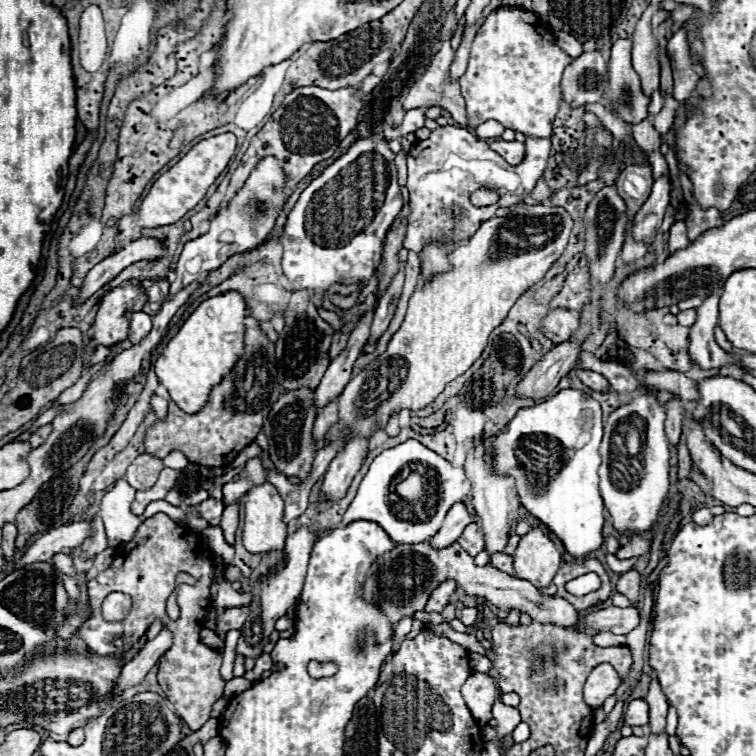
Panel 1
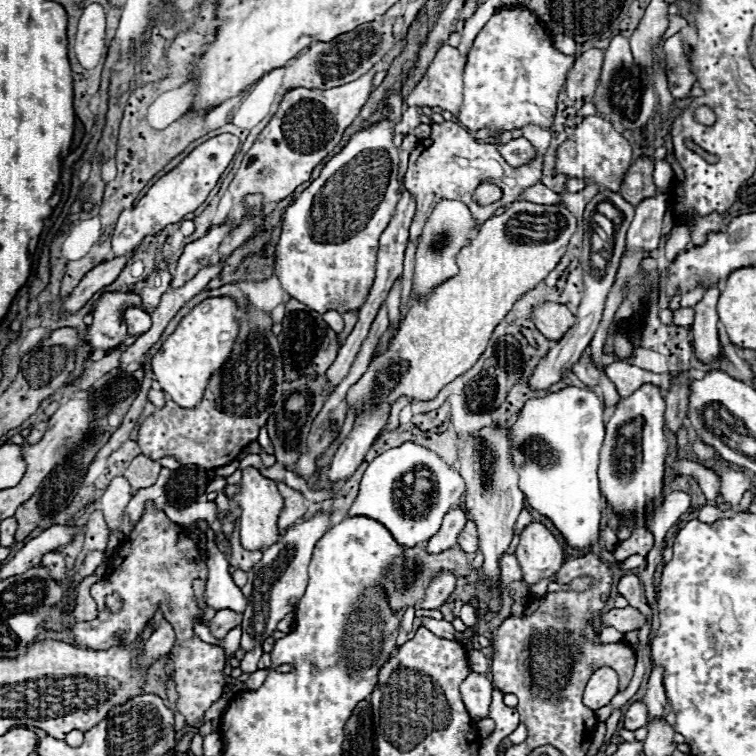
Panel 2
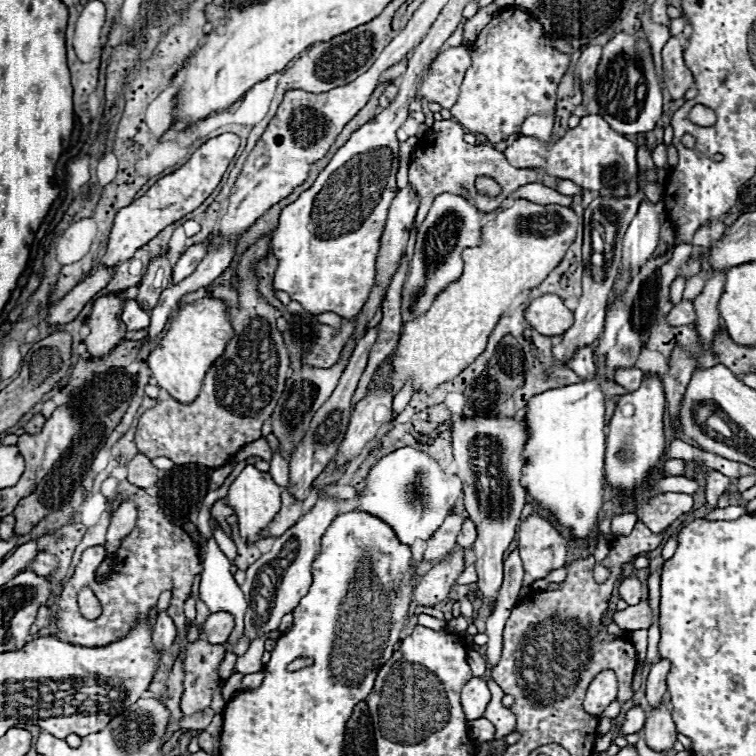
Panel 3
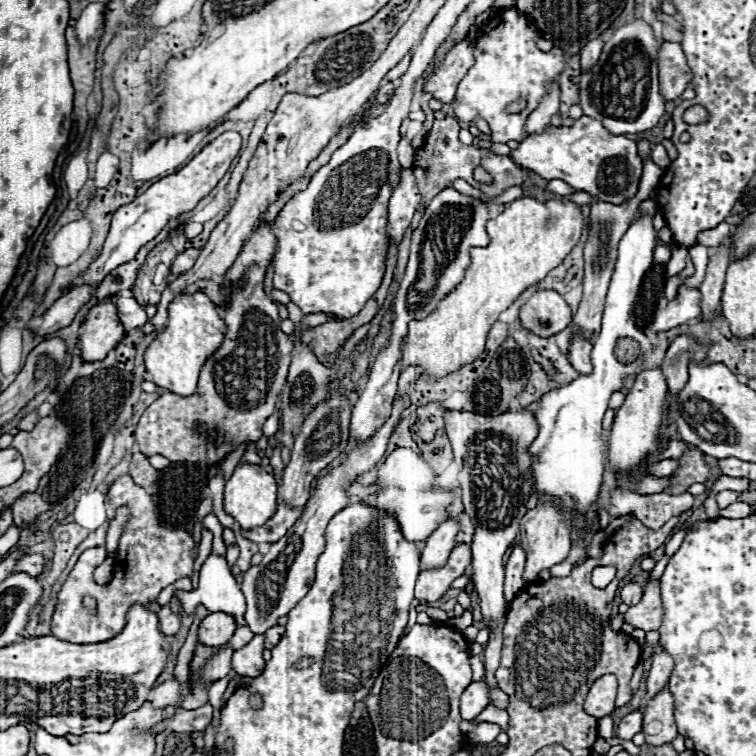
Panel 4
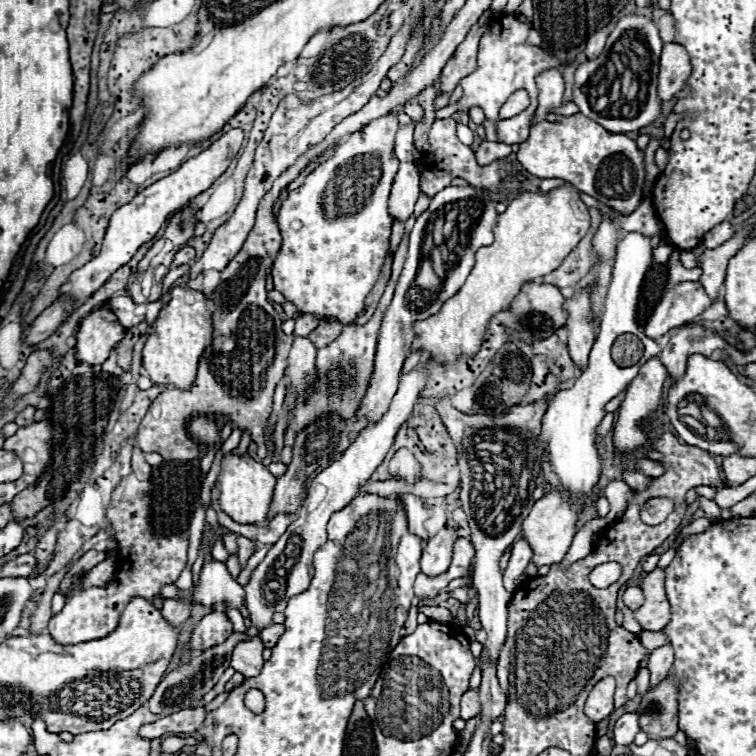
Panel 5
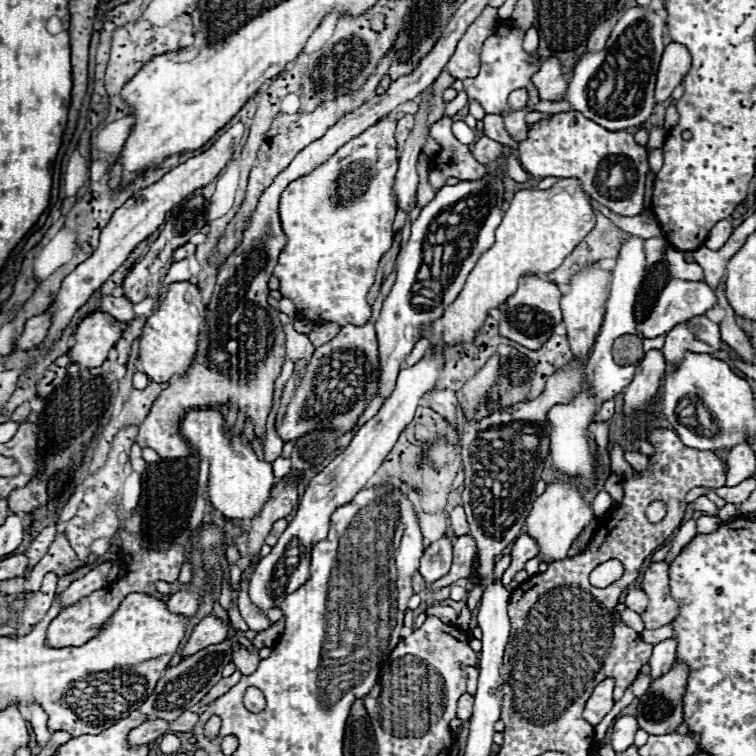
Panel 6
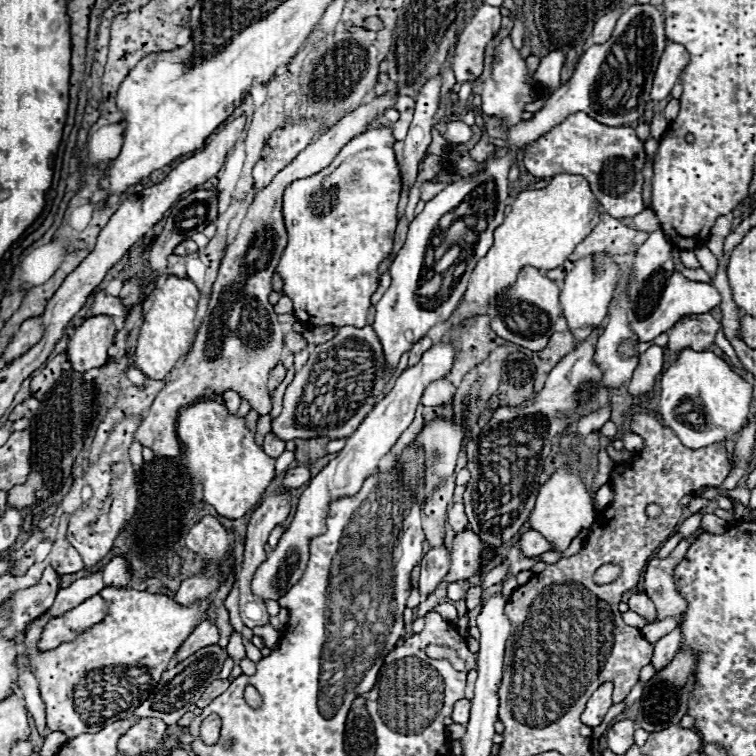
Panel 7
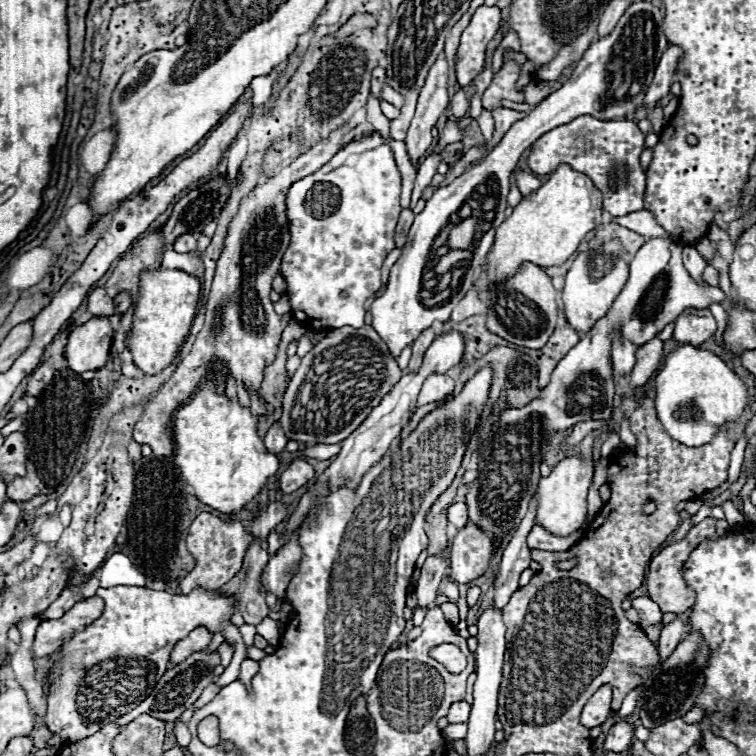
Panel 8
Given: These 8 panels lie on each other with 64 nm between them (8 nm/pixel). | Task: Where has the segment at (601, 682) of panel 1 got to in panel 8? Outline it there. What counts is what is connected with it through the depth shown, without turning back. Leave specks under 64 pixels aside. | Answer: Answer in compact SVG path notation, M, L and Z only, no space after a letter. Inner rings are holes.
M604 684L598 688L598 692L584 704L582 708L582 718L580 722L586 728L594 728L604 724L604 720L610 716L610 700L612 700L612 686Z

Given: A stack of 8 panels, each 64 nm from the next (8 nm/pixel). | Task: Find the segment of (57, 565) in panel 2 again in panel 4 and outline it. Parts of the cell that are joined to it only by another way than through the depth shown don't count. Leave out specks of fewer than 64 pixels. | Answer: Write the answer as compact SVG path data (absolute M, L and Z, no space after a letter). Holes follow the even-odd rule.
M26 554L14 566L16 574L24 572L24 574L30 574L30 576L40 576L42 570L44 570L44 556L42 554Z

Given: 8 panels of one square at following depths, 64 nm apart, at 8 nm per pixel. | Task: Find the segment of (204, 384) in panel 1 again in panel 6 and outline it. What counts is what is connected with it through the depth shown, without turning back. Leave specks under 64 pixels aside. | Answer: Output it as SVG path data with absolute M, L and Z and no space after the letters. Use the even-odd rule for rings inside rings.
M172 282L168 286L166 298L160 302L158 310L146 320L144 332L140 336L140 370L154 382L168 382L176 374L186 374L190 362L196 354L198 334L202 330L202 316L198 306L202 296L198 288L190 282Z

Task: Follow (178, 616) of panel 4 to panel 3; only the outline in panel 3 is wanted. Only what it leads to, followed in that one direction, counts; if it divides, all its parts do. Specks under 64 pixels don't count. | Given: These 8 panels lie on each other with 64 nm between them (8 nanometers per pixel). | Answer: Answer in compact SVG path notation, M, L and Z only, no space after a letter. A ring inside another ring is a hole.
M160 612L158 618L156 618L156 624L154 624L154 644L156 644L156 648L160 652L168 650L172 646L174 638L176 638L174 620L166 612Z

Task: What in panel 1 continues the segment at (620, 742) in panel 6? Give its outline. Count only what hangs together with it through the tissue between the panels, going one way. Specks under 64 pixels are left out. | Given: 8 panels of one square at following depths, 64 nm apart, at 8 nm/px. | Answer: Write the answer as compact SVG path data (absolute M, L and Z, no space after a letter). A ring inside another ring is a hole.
M632 700L632 702L628 704L626 714L624 714L624 722L626 722L626 726L630 726L630 728L648 724L648 704L646 704L644 700Z

